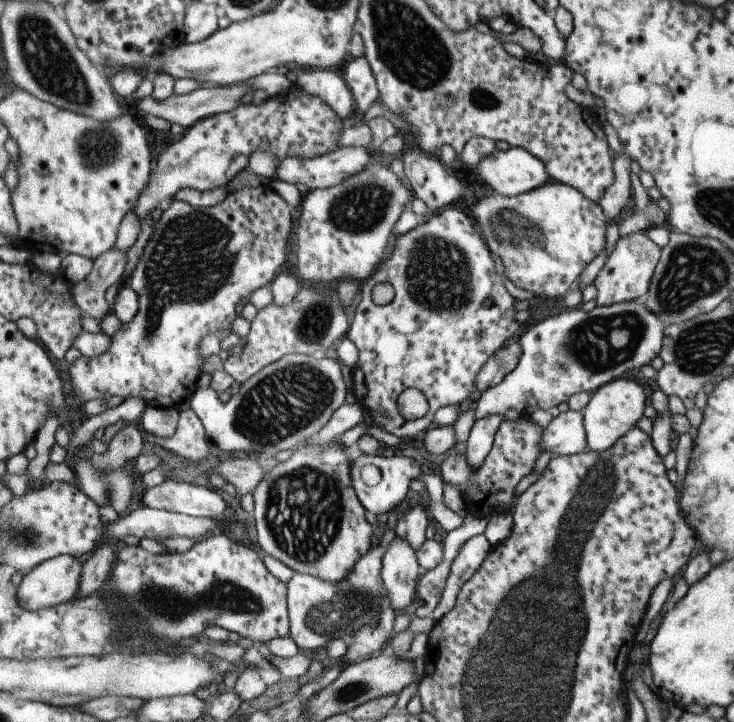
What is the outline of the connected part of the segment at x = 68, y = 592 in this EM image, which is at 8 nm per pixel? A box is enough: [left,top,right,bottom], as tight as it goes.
[17,554,83,610]

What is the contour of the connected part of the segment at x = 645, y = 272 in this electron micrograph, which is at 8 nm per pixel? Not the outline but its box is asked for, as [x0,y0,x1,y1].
[593,232,660,307]

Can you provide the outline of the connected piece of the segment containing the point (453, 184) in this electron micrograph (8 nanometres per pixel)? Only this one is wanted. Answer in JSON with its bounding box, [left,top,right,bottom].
[399,148,464,214]

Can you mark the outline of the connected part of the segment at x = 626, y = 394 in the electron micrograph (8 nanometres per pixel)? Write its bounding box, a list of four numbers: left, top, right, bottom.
[581,378,648,452]

